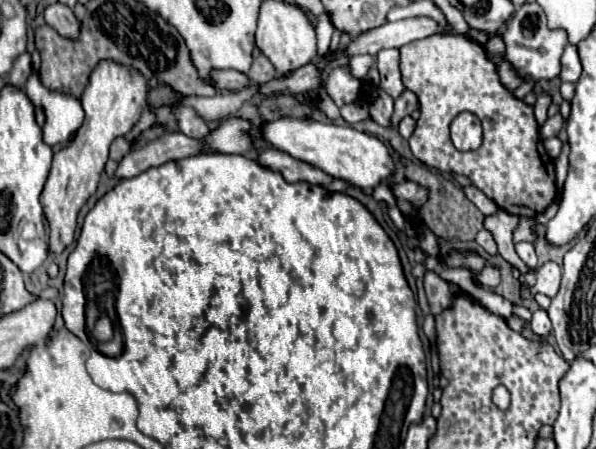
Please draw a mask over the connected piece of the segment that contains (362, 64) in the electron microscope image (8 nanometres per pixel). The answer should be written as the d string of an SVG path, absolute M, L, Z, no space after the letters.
M355 55L355 57L349 61L351 73L353 73L357 79L363 79L373 65L375 65L375 57L373 57L373 55Z

